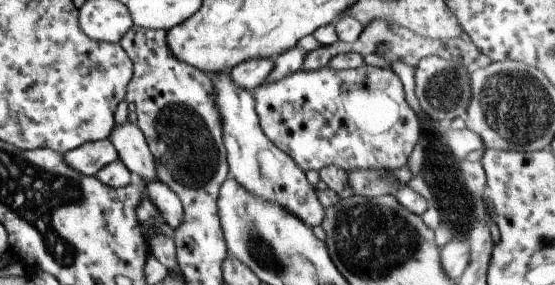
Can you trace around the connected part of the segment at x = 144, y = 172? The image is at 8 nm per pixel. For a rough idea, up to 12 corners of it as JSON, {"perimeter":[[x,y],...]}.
{"perimeter":[[115,125],[108,139],[132,175],[157,179],[154,157],[137,125]]}

